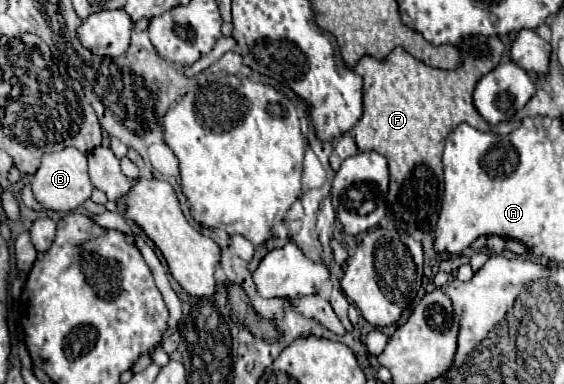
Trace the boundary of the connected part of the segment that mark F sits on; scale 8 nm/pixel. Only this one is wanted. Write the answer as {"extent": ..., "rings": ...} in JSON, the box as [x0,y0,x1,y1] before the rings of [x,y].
{"extent":[351,36,505,234],"rings":[[[471,36],[469,40],[461,42],[459,52],[463,56],[463,66],[459,70],[429,68],[419,60],[415,60],[411,54],[407,54],[403,48],[395,48],[383,62],[371,56],[363,56],[355,66],[355,72],[363,78],[363,116],[351,132],[361,152],[375,150],[381,156],[385,156],[389,162],[391,182],[389,182],[389,196],[387,196],[387,220],[401,234],[413,234],[417,230],[433,232],[437,226],[443,186],[445,186],[443,166],[441,166],[445,138],[463,122],[475,126],[481,132],[491,130],[489,124],[481,118],[481,114],[475,110],[473,90],[477,82],[499,64],[505,46],[495,36]]]}

